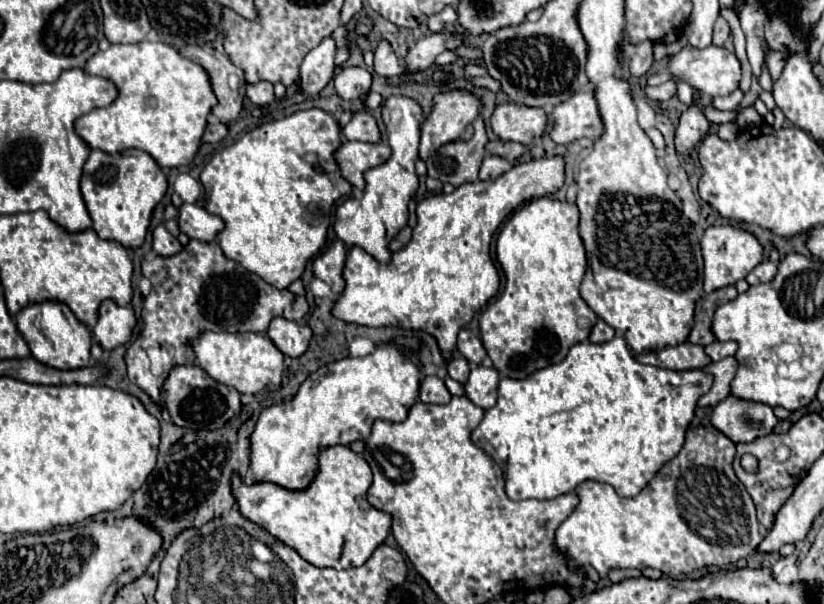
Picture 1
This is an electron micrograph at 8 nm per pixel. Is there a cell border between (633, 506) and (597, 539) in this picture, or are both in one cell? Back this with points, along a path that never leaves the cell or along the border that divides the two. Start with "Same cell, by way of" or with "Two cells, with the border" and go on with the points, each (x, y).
Same cell, by way of (607, 523), (601, 537)

